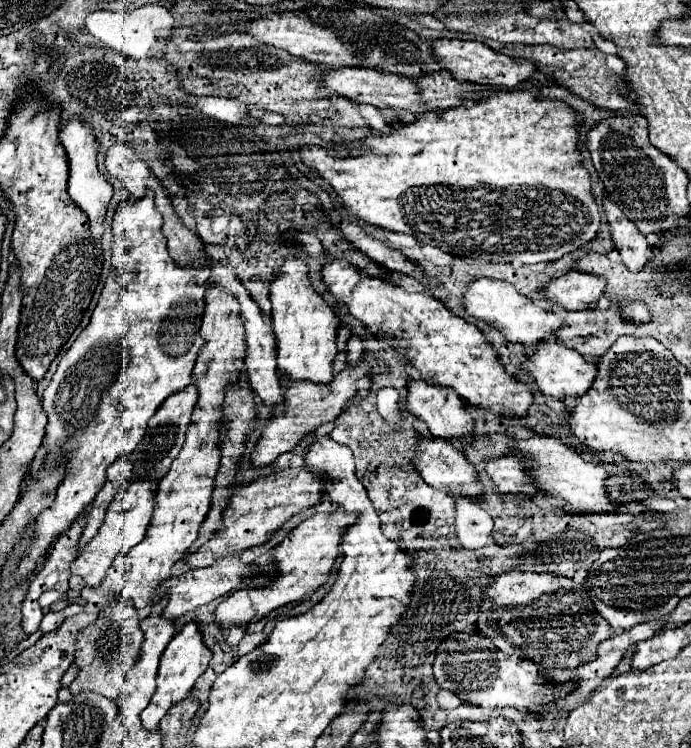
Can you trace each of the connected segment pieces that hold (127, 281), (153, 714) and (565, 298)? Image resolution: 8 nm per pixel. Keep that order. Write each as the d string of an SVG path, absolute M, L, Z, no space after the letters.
M149 191L141 201L137 201L137 203L121 203L121 205L117 207L117 211L115 211L115 217L113 217L113 237L115 237L115 245L113 245L113 267L111 267L109 277L107 277L107 281L105 281L105 287L103 287L103 291L101 291L99 303L97 303L97 307L93 309L93 315L91 315L89 325L83 329L83 333L77 337L77 341L75 341L75 343L71 345L71 349L65 353L65 357L61 359L61 363L59 363L59 367L57 367L57 371L55 371L55 375L53 375L49 387L47 387L45 393L43 393L43 401L41 401L41 403L43 403L43 411L47 413L47 419L49 419L49 421L47 421L47 427L45 427L45 441L43 441L43 449L45 449L43 463L45 463L45 465L57 465L57 467L61 467L61 469L65 471L65 475L63 475L63 481L59 483L59 487L57 487L57 491L55 491L55 499L53 499L51 507L45 509L43 513L39 513L39 519L33 523L33 537L31 537L31 543L29 543L27 551L21 555L21 559L19 559L19 563L17 563L17 569L13 571L13 575L15 575L17 581L29 577L29 575L35 571L37 563L39 563L39 561L43 559L43 555L47 553L47 549L53 545L53 541L55 541L59 535L63 535L63 533L71 527L71 523L77 521L77 517L81 517L81 515L85 513L85 509L91 505L91 501L93 501L95 495L99 493L101 485L105 483L105 469L107 469L113 461L117 461L119 457L125 457L125 455L129 455L129 453L135 451L137 443L143 439L143 435L145 435L145 431L147 431L147 421L151 419L151 415L155 413L155 409L157 409L169 395L173 395L173 393L185 389L185 387L191 383L193 363L195 363L195 357L197 357L197 353L199 353L199 349L201 349L201 345L203 345L203 341L201 341L201 337L199 337L199 325L201 325L201 317L203 317L203 309L205 309L205 299L203 299L203 295L205 295L207 287L205 287L205 279L193 279L191 273L179 269L179 267L175 265L175 261L169 257L169 253L167 253L167 239L165 239L163 233L161 233L161 225L163 225L163 217L161 217L161 213L157 211L157 207L155 207L155 203L153 203L153 193L151 193L151 191Z
M187 623L187 625L169 641L169 645L165 647L165 651L163 651L163 655L161 655L161 661L159 661L159 675L157 675L157 691L153 693L153 697L151 697L149 705L147 705L147 709L141 713L141 723L143 723L145 729L157 731L159 721L167 715L167 711L189 695L189 691L193 689L195 681L197 681L197 679L203 675L203 671L207 669L209 659L211 659L211 651L205 647L197 625L195 625L195 623Z
M567 271L565 275L551 277L549 283L539 291L545 299L553 299L555 305L567 311L583 311L597 307L605 289L605 281L601 277L581 273L581 271Z

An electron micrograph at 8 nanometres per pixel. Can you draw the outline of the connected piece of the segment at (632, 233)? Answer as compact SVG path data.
M609 197L603 199L603 215L607 217L613 243L629 271L641 271L647 261L651 261L651 247L641 231L623 215L619 205L611 203Z

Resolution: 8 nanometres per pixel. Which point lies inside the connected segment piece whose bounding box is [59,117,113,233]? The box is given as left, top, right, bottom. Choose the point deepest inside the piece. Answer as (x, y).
(87, 188)

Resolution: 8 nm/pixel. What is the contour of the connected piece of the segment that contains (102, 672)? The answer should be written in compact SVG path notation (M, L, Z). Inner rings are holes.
M115 597L107 609L103 609L95 623L87 625L87 629L79 631L73 665L79 667L79 673L69 685L71 695L81 691L95 691L117 703L119 693L123 693L123 681L129 669L135 665L143 645L143 633L139 631L139 615L131 601L123 601L123 597Z

